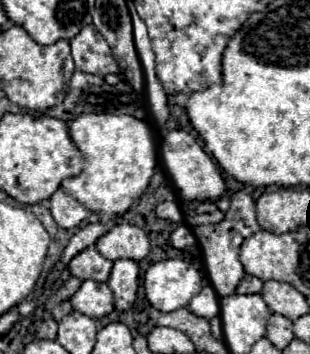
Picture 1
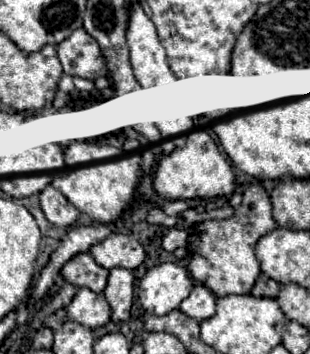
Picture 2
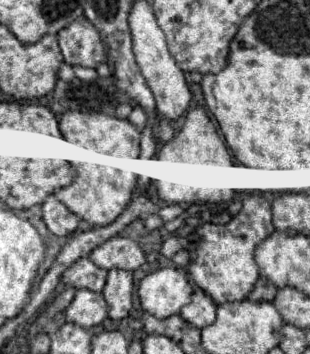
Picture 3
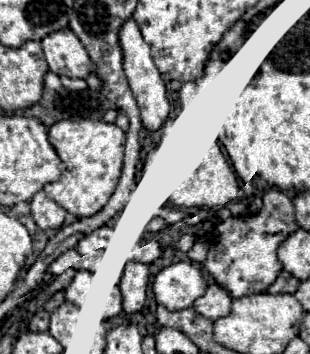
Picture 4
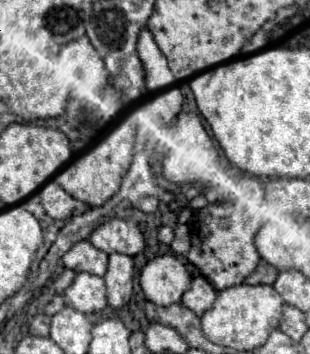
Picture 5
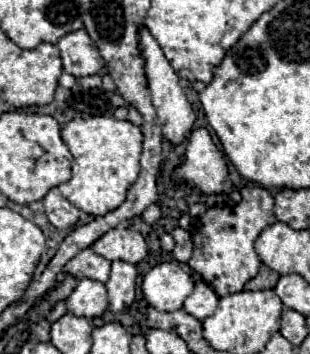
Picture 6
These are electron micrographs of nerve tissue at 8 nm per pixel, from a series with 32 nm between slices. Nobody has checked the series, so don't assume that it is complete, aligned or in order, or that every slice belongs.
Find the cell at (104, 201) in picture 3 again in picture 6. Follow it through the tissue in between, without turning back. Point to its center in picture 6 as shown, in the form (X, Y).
(108, 150)

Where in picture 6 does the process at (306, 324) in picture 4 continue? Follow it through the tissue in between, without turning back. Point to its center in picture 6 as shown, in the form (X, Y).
(294, 328)

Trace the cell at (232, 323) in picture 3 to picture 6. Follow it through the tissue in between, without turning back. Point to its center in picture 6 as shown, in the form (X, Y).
(245, 320)

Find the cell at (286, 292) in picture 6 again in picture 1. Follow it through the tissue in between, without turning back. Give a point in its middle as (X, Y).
(284, 299)

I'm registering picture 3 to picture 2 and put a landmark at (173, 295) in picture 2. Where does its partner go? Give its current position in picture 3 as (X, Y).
(173, 301)

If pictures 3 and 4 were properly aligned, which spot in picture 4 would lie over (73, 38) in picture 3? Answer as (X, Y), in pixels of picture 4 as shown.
(58, 48)

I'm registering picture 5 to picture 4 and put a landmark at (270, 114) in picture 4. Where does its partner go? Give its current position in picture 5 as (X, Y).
(260, 92)

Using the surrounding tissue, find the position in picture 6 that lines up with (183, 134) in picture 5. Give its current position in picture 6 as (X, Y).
(194, 146)

